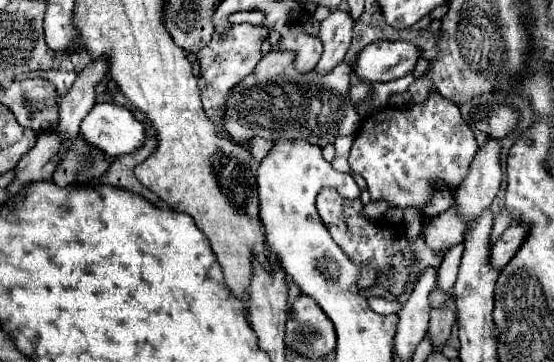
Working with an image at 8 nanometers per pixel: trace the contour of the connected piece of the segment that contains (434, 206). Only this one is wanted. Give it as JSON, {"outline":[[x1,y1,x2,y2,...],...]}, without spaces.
{"outline":[[445,190,445,194,437,194,437,198,433,198,433,202,429,202,429,206,425,206,425,216,433,218,433,216,449,210,449,206,453,206,453,194,449,194,449,190]]}

